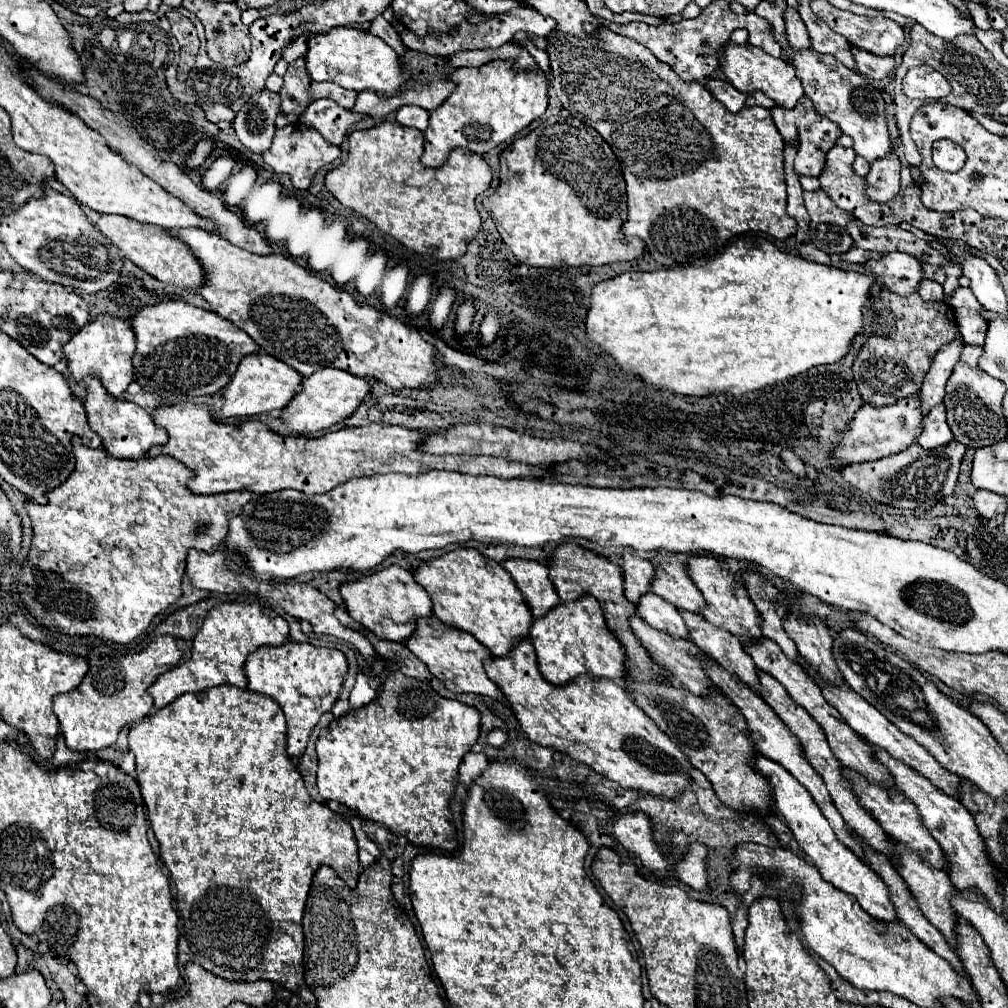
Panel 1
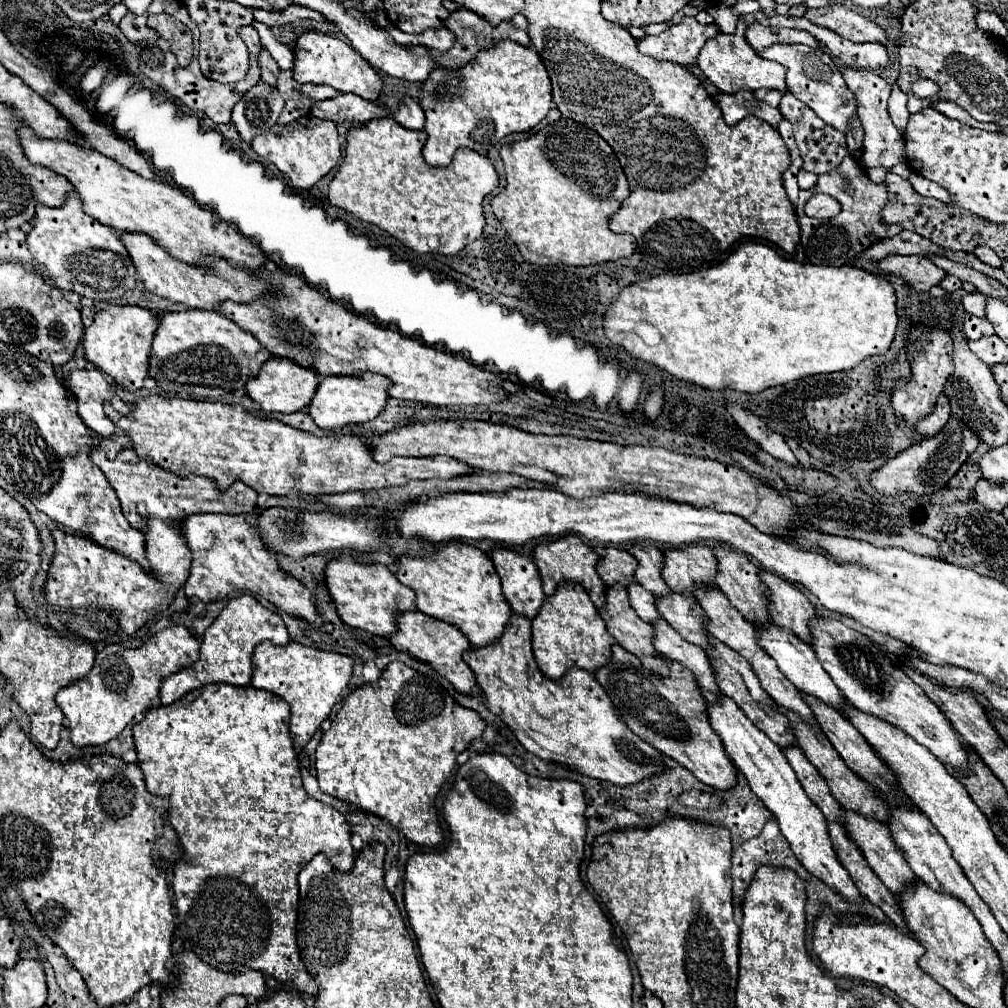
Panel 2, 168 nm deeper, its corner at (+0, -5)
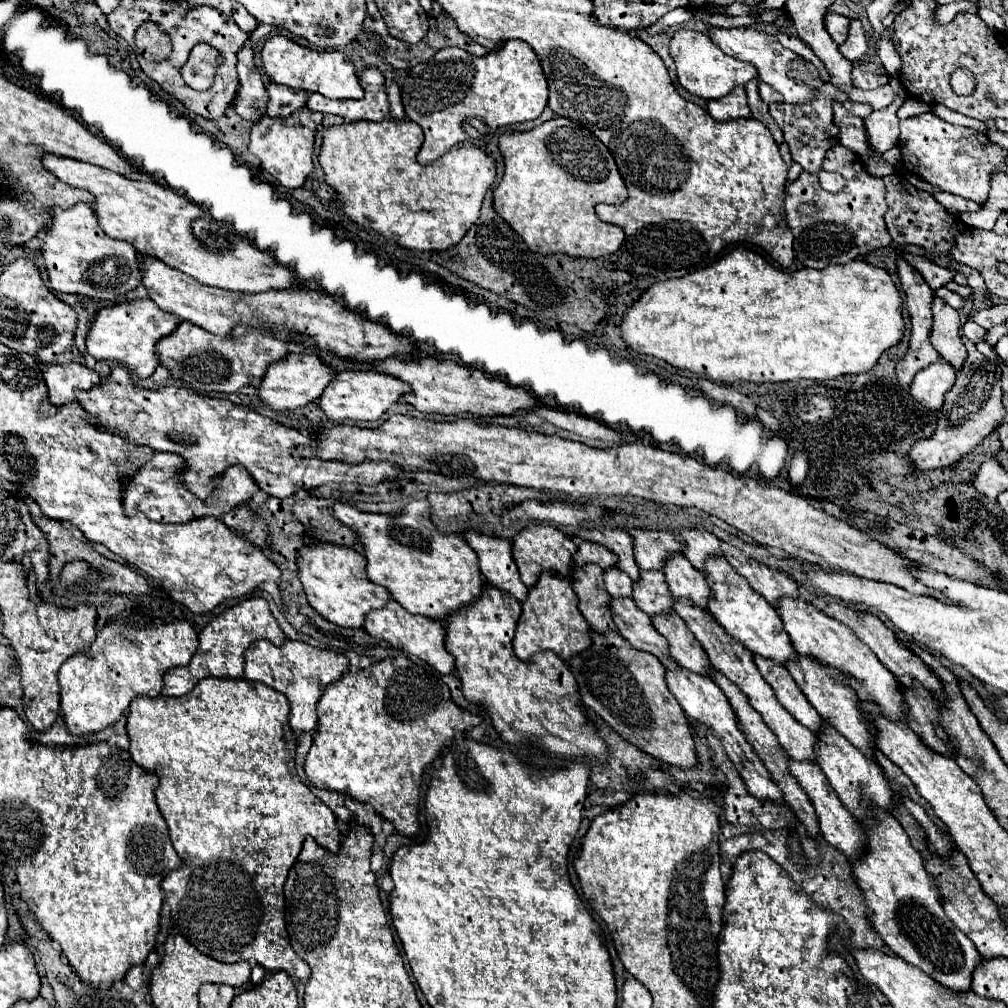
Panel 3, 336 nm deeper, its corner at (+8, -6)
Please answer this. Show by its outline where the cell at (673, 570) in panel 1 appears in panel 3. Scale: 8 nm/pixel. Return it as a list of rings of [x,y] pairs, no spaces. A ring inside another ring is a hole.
[[[589,528],[577,530],[573,536],[589,542],[597,542],[607,546],[617,554],[617,566],[629,574],[631,580],[639,580],[639,566],[633,558],[633,538],[621,528]]]

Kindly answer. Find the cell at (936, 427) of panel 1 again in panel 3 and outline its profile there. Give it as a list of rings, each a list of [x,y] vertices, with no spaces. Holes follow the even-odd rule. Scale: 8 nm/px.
[[[939,358],[931,366],[917,372],[911,384],[911,394],[917,402],[921,402],[929,410],[939,410],[943,406],[943,396],[949,392],[949,388],[955,384],[957,370]]]

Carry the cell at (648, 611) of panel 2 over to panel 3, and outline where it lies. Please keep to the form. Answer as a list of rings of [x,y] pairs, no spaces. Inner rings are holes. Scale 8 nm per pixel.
[[[617,566],[603,570],[603,582],[605,582],[607,592],[613,598],[631,596],[631,592],[633,592],[633,580],[629,580],[629,576],[625,572],[621,572]]]

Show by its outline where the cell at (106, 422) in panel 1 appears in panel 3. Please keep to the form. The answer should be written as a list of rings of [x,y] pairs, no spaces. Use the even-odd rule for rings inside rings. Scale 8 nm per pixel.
[[[41,364],[51,404],[63,406],[75,400],[75,388],[89,390],[99,384],[99,374],[83,364]]]

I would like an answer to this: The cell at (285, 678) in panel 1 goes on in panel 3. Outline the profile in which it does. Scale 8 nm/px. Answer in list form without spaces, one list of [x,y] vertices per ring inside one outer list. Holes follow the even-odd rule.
[[[257,640],[245,652],[245,678],[263,682],[289,698],[291,702],[289,724],[293,732],[307,732],[315,728],[317,702],[323,696],[325,686],[341,678],[347,670],[349,670],[349,660],[343,654],[321,650],[299,640],[285,640],[285,644],[279,648],[267,640]]]

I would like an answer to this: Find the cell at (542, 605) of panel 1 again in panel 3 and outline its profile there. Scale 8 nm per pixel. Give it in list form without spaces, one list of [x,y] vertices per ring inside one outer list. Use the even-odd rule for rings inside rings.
[[[469,530],[465,532],[467,544],[475,550],[479,558],[479,568],[485,580],[493,586],[497,586],[503,592],[513,594],[519,602],[527,598],[529,588],[521,582],[517,566],[511,556],[511,544],[505,538],[487,536],[483,532]]]

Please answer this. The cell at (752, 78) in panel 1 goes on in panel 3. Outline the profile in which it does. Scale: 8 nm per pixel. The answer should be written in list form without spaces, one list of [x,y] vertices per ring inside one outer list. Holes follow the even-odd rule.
[[[679,30],[671,36],[669,40],[669,54],[675,62],[675,72],[679,84],[693,96],[713,100],[713,98],[723,98],[731,88],[735,86],[745,86],[751,78],[757,78],[757,70],[753,64],[733,60],[731,56],[723,54],[707,34],[703,32],[693,32],[693,30]]]

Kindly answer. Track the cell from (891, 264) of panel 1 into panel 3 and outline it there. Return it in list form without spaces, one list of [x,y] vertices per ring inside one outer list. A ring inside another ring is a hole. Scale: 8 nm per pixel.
[[[905,256],[905,258],[907,258],[907,262],[909,262],[911,266],[915,266],[915,268],[921,272],[921,276],[923,276],[925,282],[931,286],[931,290],[937,290],[937,288],[945,286],[945,284],[951,282],[953,276],[955,276],[953,270],[935,264],[935,262],[933,262],[931,258],[927,258],[927,256]]]

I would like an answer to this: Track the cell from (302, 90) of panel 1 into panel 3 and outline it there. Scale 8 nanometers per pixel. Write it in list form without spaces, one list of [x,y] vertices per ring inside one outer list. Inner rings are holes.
[[[269,84],[269,104],[267,114],[271,118],[285,118],[293,114],[297,108],[303,108],[307,104],[307,92],[293,90],[293,88],[281,88],[279,84]]]

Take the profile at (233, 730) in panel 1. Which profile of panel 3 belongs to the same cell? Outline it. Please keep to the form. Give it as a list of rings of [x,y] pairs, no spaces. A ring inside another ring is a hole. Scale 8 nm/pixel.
[[[203,678],[193,692],[179,696],[179,698],[165,698],[165,696],[137,696],[131,700],[129,704],[129,714],[127,714],[127,734],[131,738],[131,756],[135,760],[137,766],[153,772],[159,776],[159,786],[155,790],[157,796],[157,806],[163,814],[163,818],[167,820],[169,832],[171,832],[171,842],[175,852],[179,854],[183,866],[169,872],[163,880],[163,890],[165,890],[165,900],[171,906],[171,916],[173,916],[173,930],[181,936],[185,936],[197,950],[201,950],[207,956],[213,956],[219,962],[225,964],[233,964],[239,960],[253,960],[257,964],[261,964],[265,970],[269,972],[277,972],[277,970],[285,970],[291,978],[297,978],[301,982],[305,982],[311,976],[311,968],[309,964],[305,964],[305,960],[301,960],[287,938],[287,930],[285,930],[285,900],[283,900],[283,884],[287,878],[289,868],[293,866],[297,854],[301,852],[303,840],[305,836],[313,836],[317,840],[319,846],[331,850],[331,852],[339,852],[339,844],[341,844],[341,832],[337,828],[337,818],[331,812],[331,808],[327,808],[297,776],[295,770],[295,752],[297,752],[297,740],[293,730],[289,728],[289,700],[265,686],[263,682],[249,682],[245,678]]]

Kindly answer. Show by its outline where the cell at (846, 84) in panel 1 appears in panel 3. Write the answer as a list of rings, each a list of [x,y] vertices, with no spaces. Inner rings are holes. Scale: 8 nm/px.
[[[711,26],[707,30],[707,36],[729,56],[741,60],[741,62],[749,62],[757,68],[759,78],[773,86],[777,92],[781,92],[785,96],[785,102],[795,102],[795,104],[805,104],[809,100],[815,98],[817,86],[821,86],[821,78],[817,74],[817,68],[803,60],[801,56],[797,56],[795,52],[783,48],[777,40],[775,34],[767,34],[767,32],[759,32],[755,28],[717,28]]]

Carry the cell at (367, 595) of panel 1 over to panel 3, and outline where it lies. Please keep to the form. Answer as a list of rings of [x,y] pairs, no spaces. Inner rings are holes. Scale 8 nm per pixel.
[[[329,542],[305,546],[297,558],[297,570],[311,608],[315,608],[325,620],[343,628],[363,628],[367,612],[385,606],[389,600],[385,588],[369,582],[365,574],[365,558],[347,546]]]

